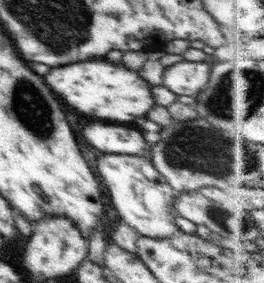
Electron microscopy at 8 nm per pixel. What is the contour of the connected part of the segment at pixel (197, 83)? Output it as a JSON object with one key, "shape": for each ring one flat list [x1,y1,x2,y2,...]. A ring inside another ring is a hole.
{"shape":[[184,60,164,71,164,87,177,96,196,96,206,85,211,72,211,61,194,62]]}

